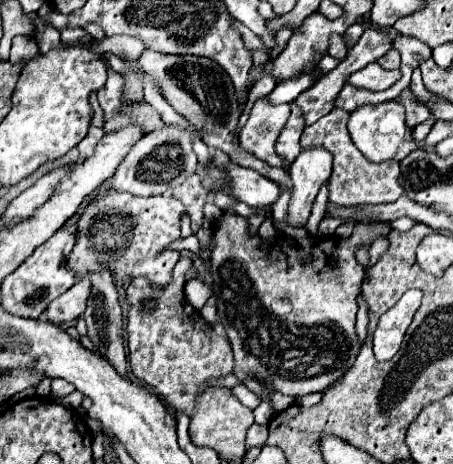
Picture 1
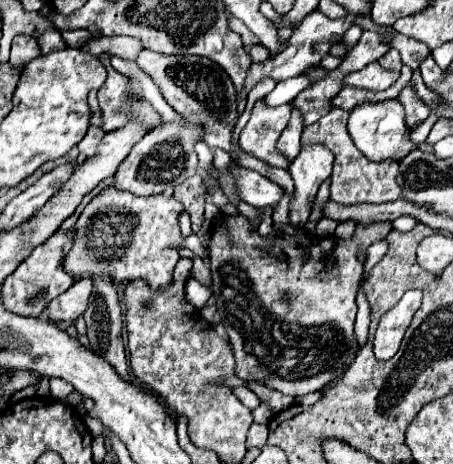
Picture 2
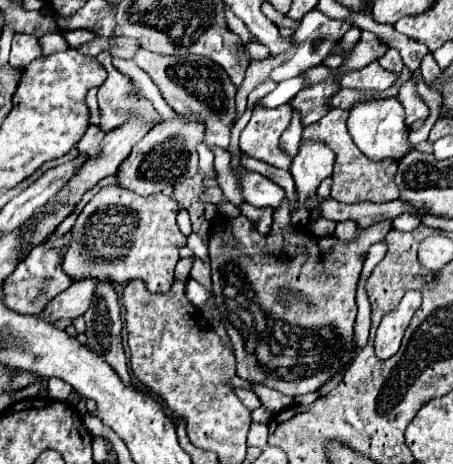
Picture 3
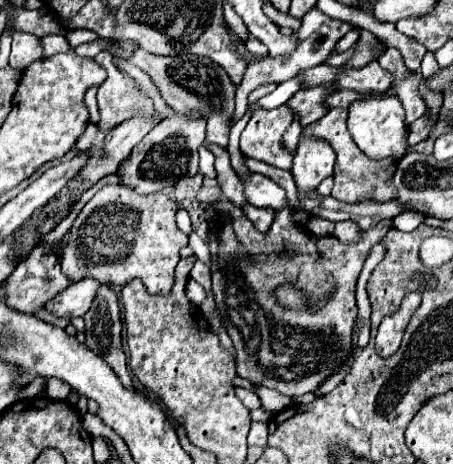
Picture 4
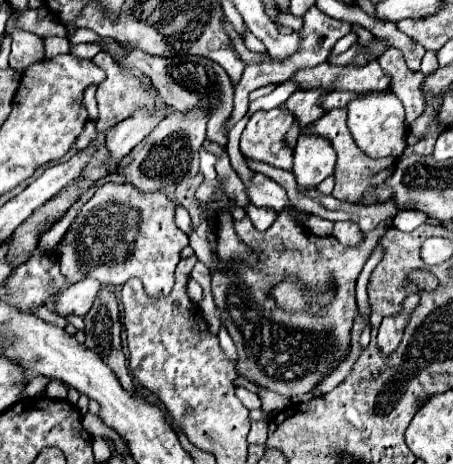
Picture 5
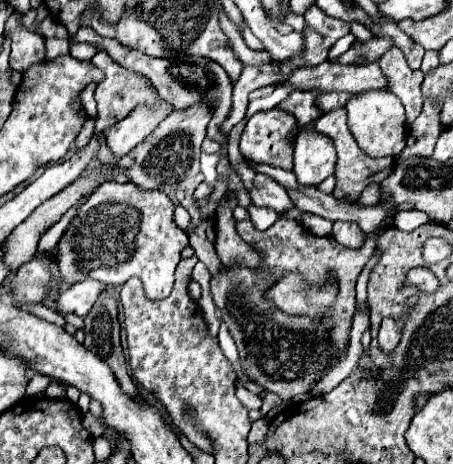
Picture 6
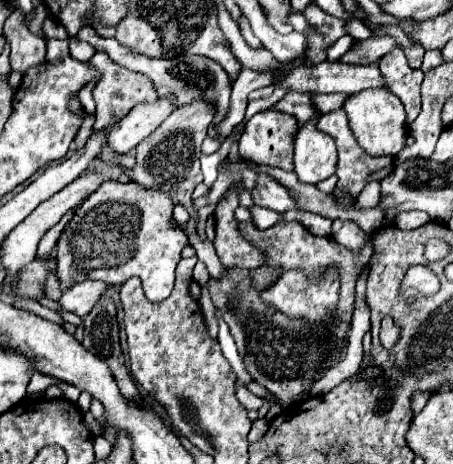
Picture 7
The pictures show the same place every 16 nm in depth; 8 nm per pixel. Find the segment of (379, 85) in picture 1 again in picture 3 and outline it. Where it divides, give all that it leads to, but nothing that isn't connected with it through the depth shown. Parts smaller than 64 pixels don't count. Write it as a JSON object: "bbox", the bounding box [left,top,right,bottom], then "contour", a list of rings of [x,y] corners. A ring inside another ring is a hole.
{"bbox":[338,62,396,92],"contour":[[[370,62],[368,66],[360,70],[350,70],[342,72],[338,76],[340,88],[354,88],[354,90],[372,90],[372,92],[382,92],[394,84],[396,76],[392,72],[380,68],[378,62]]]}

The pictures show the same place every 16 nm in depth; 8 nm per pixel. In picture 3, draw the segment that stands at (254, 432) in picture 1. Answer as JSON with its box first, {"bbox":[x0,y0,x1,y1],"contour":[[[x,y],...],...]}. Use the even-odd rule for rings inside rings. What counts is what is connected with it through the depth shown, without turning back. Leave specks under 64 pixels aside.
{"bbox":[248,422,268,446],"contour":[[[252,422],[252,428],[248,432],[248,446],[266,444],[266,438],[268,438],[268,426],[260,422]]]}

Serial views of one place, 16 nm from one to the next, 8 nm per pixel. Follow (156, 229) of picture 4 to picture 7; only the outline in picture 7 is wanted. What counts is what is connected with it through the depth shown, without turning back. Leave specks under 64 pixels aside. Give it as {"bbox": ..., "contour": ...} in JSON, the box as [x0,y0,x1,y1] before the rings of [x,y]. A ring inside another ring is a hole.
{"bbox":[52,182,188,302],"contour":[[[106,182],[102,184],[90,198],[86,198],[78,208],[68,226],[62,230],[52,256],[56,260],[56,276],[62,288],[70,288],[86,278],[102,280],[114,286],[124,284],[128,278],[138,276],[144,286],[144,294],[150,302],[162,302],[170,296],[174,288],[174,268],[172,264],[180,262],[180,252],[188,244],[184,230],[176,230],[170,226],[172,216],[172,196],[160,188],[142,188],[136,182]]]}

